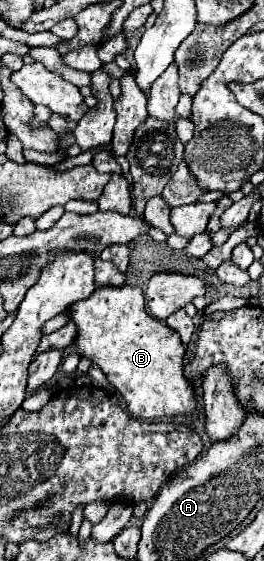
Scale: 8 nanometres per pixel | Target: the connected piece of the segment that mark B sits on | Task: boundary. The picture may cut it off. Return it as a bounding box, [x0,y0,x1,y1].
[68,288,196,422]

